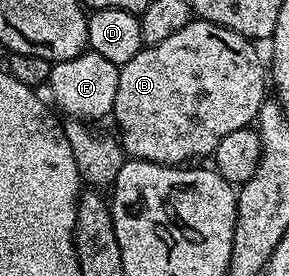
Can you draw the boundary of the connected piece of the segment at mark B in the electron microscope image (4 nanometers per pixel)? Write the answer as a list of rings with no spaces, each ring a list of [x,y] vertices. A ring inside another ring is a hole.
[[[193,18],[182,29],[170,33],[170,37],[166,37],[166,41],[145,46],[144,50],[138,53],[138,57],[134,57],[134,61],[126,61],[126,65],[120,68],[120,76],[118,77],[118,97],[114,97],[114,109],[111,118],[116,119],[116,127],[120,130],[118,142],[123,150],[134,159],[145,159],[151,163],[166,163],[169,165],[188,165],[193,161],[203,160],[200,159],[203,155],[211,156],[215,153],[222,137],[227,137],[229,133],[234,133],[238,129],[249,126],[260,114],[260,107],[266,101],[266,95],[264,95],[266,63],[263,58],[260,60],[256,47],[257,44],[253,40],[242,37],[217,23],[207,23],[205,19],[198,18]]]

